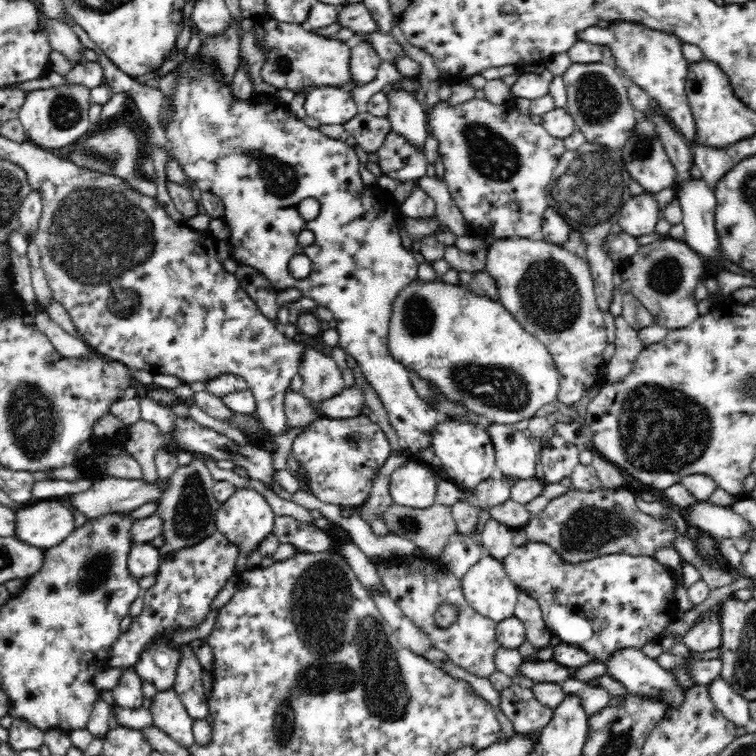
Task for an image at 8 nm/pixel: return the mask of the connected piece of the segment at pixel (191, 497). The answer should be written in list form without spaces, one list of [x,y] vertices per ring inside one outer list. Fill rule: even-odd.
[[[194,458],[189,465],[174,470],[169,480],[170,488],[164,492],[155,510],[162,517],[162,535],[166,537],[166,546],[160,548],[161,557],[179,548],[194,546],[218,531],[214,515],[220,504],[213,493],[214,478],[204,460]]]

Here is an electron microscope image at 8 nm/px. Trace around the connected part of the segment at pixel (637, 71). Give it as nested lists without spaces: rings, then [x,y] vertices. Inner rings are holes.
[[[610,23],[607,29],[601,29],[598,25],[594,25],[581,30],[576,35],[575,40],[610,47],[612,53],[616,55],[621,74],[627,80],[636,82],[648,92],[651,98],[658,101],[657,107],[676,126],[684,140],[694,145],[696,136],[698,136],[698,129],[696,129],[696,121],[694,121],[694,115],[687,100],[686,77],[689,62],[681,51],[683,43],[673,34],[650,30],[639,24],[616,23],[621,25],[615,26],[614,23]]]

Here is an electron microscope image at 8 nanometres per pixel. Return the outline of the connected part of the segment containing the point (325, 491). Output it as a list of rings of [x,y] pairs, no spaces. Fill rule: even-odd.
[[[364,415],[346,420],[330,420],[322,416],[294,440],[292,454],[310,475],[310,491],[326,504],[337,504],[342,510],[364,505],[371,493],[374,477],[391,453],[392,445],[382,428]]]

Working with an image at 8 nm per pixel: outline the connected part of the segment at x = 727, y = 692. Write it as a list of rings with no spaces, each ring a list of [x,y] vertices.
[[[721,678],[712,681],[708,692],[716,708],[730,719],[737,728],[746,728],[750,724],[750,701],[736,694]]]

